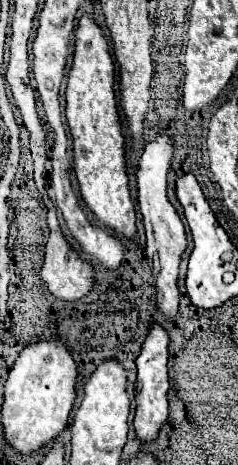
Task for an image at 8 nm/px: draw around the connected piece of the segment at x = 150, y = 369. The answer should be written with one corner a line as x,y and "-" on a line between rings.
150,323
150,333
142,343
142,351
136,359
138,365
138,379
136,379
136,417
134,417
134,427
136,433
142,441
154,441
158,437
158,431
162,423
168,417
168,343
170,337
166,329
158,323

